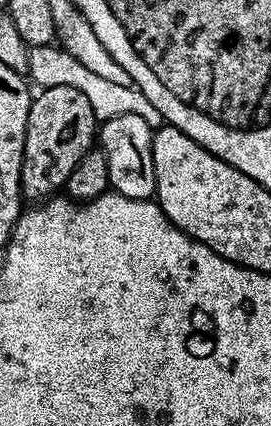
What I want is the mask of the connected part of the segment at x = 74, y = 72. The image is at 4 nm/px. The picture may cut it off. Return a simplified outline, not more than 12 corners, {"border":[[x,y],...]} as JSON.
{"border":[[58,45],[33,47],[27,75],[36,88],[69,85],[96,120],[133,113],[164,126],[138,87],[85,69]]}

